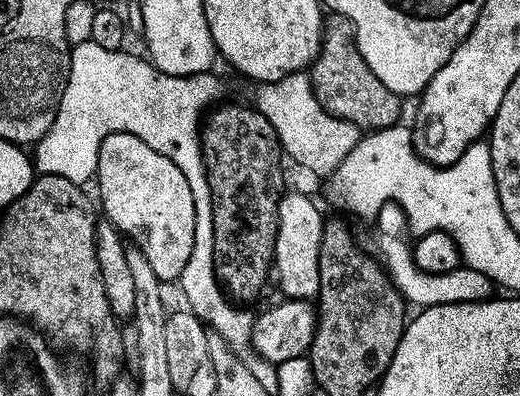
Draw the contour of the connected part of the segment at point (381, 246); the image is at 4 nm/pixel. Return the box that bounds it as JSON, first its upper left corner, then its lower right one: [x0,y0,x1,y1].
[372,202,495,308]

